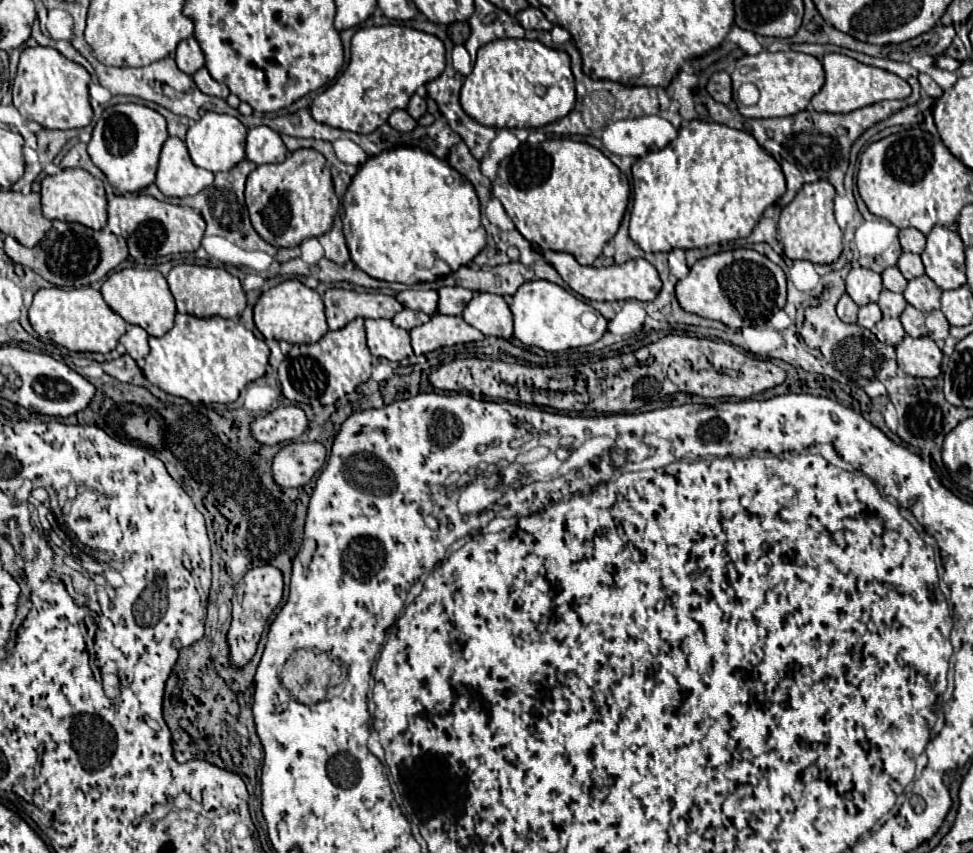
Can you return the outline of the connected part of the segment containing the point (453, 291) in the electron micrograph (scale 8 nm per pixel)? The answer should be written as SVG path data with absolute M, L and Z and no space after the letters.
M441 287L437 293L439 293L437 313L441 315L461 315L465 305L473 297L473 293L463 287Z

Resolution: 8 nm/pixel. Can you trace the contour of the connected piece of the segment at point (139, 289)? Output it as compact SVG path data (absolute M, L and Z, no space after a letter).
M131 267L123 269L123 271L115 271L103 283L101 295L103 295L105 303L117 315L121 315L127 323L143 327L153 337L161 337L173 327L173 321L177 315L175 299L171 297L171 291L167 289L165 277L157 269Z

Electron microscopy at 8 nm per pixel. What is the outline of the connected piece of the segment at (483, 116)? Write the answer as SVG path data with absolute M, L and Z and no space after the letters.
M495 39L477 51L471 75L461 87L463 111L495 129L537 129L563 119L575 105L569 55L529 39Z

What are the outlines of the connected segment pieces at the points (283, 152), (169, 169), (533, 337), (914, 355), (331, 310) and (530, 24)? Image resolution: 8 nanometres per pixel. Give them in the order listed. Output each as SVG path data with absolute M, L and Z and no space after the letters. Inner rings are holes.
M259 125L247 133L245 155L255 165L283 163L287 157L287 147L277 131L269 129L267 125Z
M169 137L163 145L157 169L155 185L159 191L167 197L189 197L197 195L211 183L213 173L193 165L187 145L177 137Z
M527 281L523 283L517 293L513 295L513 301L509 305L513 319L515 319L515 337L523 345L535 345L543 351L565 351L581 345L591 345L601 339L601 335L607 331L607 319L597 313L591 305L577 299L573 293L565 291L563 287L551 283L551 281ZM591 311L597 315L597 323L593 327L583 327L579 317Z
M903 337L901 341L901 353L899 353L899 345L895 347L897 349L897 363L901 365L903 363L903 369L907 375L911 377L939 377L941 375L941 359L943 359L943 351L935 345L935 341L931 337L919 337L919 339L913 339L913 337Z
M327 289L323 295L327 325L331 331L345 327L355 317L371 317L371 319L393 319L403 307L391 297L375 291L373 293L345 291L345 289Z
M527 7L517 13L517 21L523 25L523 29L537 29L537 31L551 31L553 23L537 9L537 7Z

